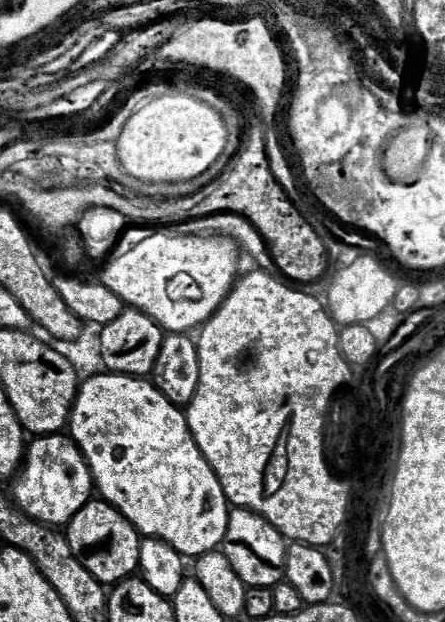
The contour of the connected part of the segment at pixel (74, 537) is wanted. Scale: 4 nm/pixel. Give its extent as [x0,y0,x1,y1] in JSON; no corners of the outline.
[66,499,142,587]

